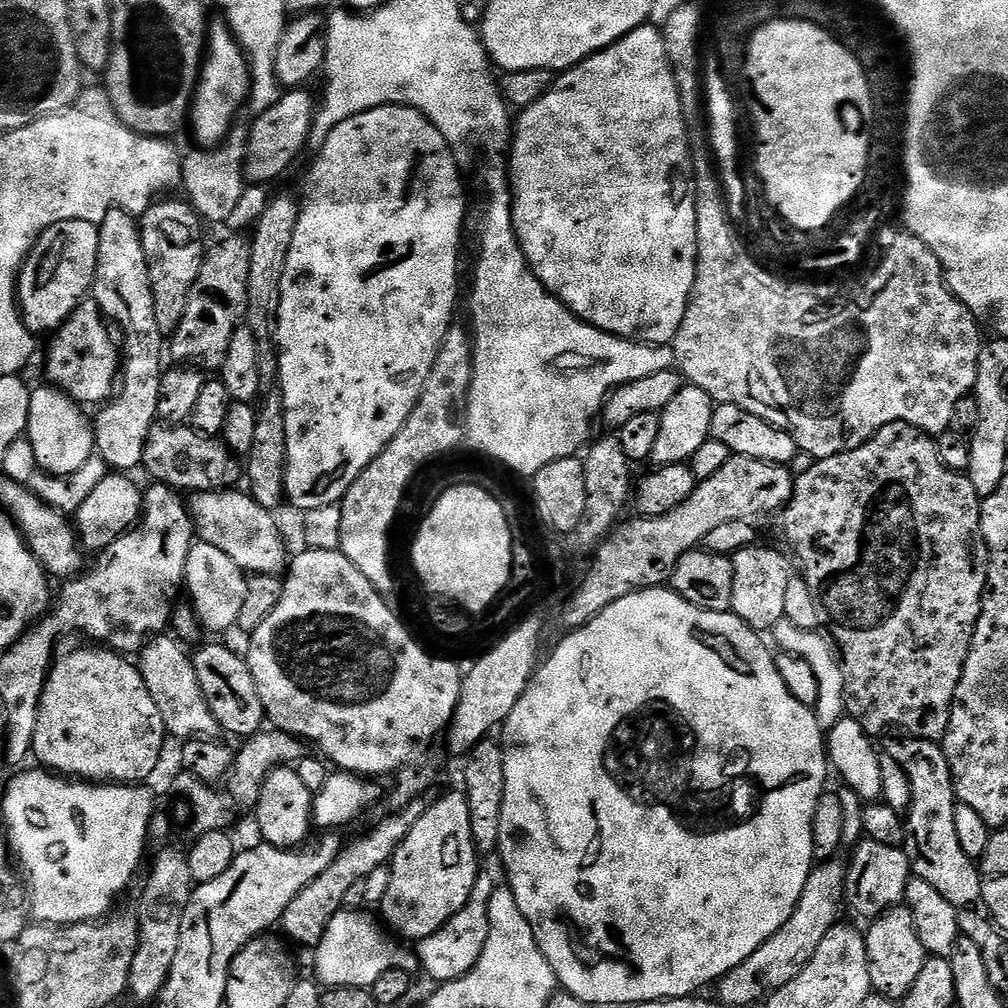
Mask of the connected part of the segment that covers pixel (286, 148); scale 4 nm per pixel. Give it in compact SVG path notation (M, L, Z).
M288 90L281 95L270 110L259 113L250 124L248 133L248 158L244 162L244 174L256 184L268 184L276 180L296 160L300 151L305 151L308 135L312 129L312 117L318 111L317 101L312 101L308 90Z

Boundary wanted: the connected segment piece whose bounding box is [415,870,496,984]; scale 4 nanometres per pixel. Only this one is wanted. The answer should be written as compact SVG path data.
M484 870L479 871L466 906L446 926L440 927L434 934L417 943L415 953L419 958L421 971L425 971L434 983L456 980L465 976L477 964L482 950L485 949L486 938L489 937L488 906L495 889L493 876Z

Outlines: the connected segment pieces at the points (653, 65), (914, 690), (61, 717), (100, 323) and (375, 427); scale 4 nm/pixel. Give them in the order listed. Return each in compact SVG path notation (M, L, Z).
M656 26L636 28L610 47L587 56L581 64L575 64L567 72L557 75L554 87L517 116L520 117L517 120L515 117L514 120L508 156L512 186L512 221L516 240L528 259L528 267L532 269L532 273L538 277L551 296L561 300L579 320L584 320L590 326L618 336L621 340L671 345L678 334L678 326L682 326L682 318L686 318L688 300L692 296L698 258L698 222L688 123L684 120L684 107L680 101L676 75L666 54L663 31Z
M890 422L882 426L882 430L873 434L862 446L809 464L812 465L801 476L799 473L795 477L792 497L783 509L784 536L788 539L789 546L796 551L796 560L801 568L799 571L806 586L810 586L810 598L814 598L814 610L818 610L820 628L838 645L845 713L855 719L872 738L878 737L879 732L887 733L887 728L892 727L892 730L899 730L909 736L920 736L923 740L943 741L958 682L962 678L972 635L982 610L984 589L988 587L986 552L980 539L982 498L974 490L967 474L950 470L944 465L942 458L938 458L935 439L906 422Z
M88 646L92 648L76 648L73 652L68 652L64 657L57 659L53 663L49 673L48 681L44 684L44 693L40 699L40 709L38 710L38 726L34 726L34 742L32 743L32 756L40 759L45 769L59 774L65 778L75 778L85 782L107 782L110 784L140 784L148 782L148 779L156 772L156 767L160 764L160 755L164 752L164 740L166 733L162 722L162 713L158 711L158 705L154 703L154 698L150 698L150 690L146 690L146 682L142 678L139 667L132 664L127 655L112 651L107 646Z
M85 299L64 324L51 333L48 357L44 360L44 368L48 371L47 383L59 388L81 406L103 405L113 395L122 371L122 348L114 332L112 337L111 331L113 329L109 321L104 319L96 301Z
M387 104L374 110L366 110L346 122L342 122L326 138L326 142L315 153L316 161L312 164L312 173L308 176L308 185L304 188L304 196L300 200L300 217L298 226L294 226L294 242L290 242L290 254L286 254L286 270L282 274L282 298L280 299L280 309L278 310L278 322L276 323L276 346L278 349L278 391L280 398L284 402L284 417L286 418L286 450L288 451L288 464L284 467L284 494L287 503L300 508L301 513L310 510L325 508L331 504L339 505L344 499L346 490L382 454L382 450L402 430L406 418L414 410L414 406L419 402L422 394L422 386L426 386L426 378L430 378L430 370L434 366L434 358L438 358L440 344L446 338L449 328L453 327L454 320L452 315L456 312L456 295L460 292L460 235L464 232L464 184L460 181L460 168L458 157L452 150L449 137L440 133L428 119L416 108L404 108L401 104Z

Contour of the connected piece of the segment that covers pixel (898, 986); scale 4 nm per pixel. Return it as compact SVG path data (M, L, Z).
M906 906L891 908L889 912L884 912L867 925L864 932L866 942L866 958L870 966L870 982L872 992L878 996L884 996L887 1000L897 1002L903 1001L906 994L910 994L910 986L914 986L914 981L918 979L918 974L922 971L922 966L928 961L929 954L922 946L922 938L918 938L918 930L914 926L914 918Z

